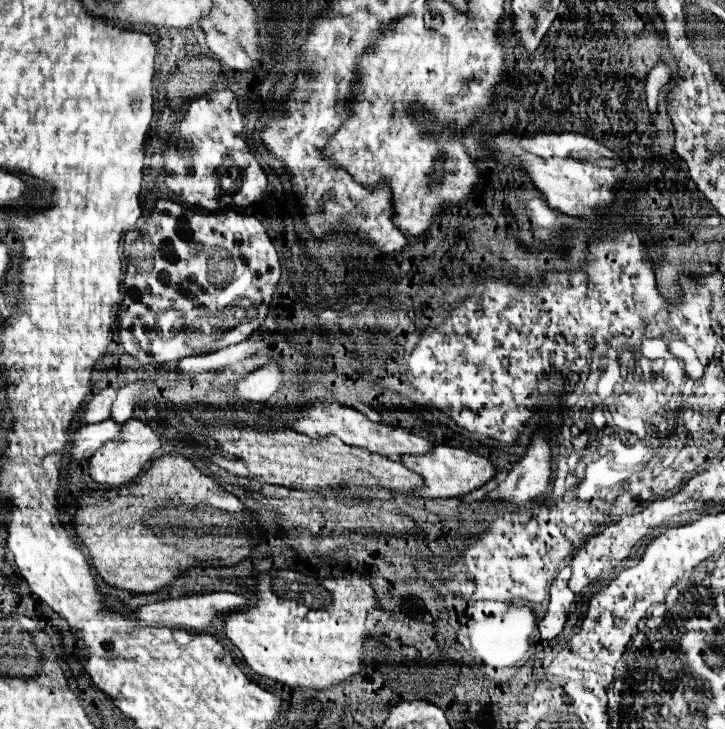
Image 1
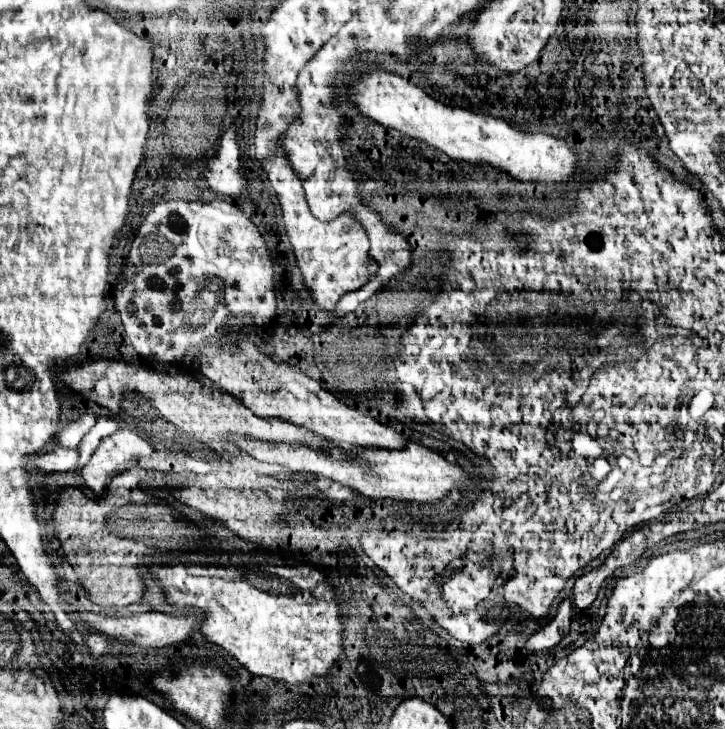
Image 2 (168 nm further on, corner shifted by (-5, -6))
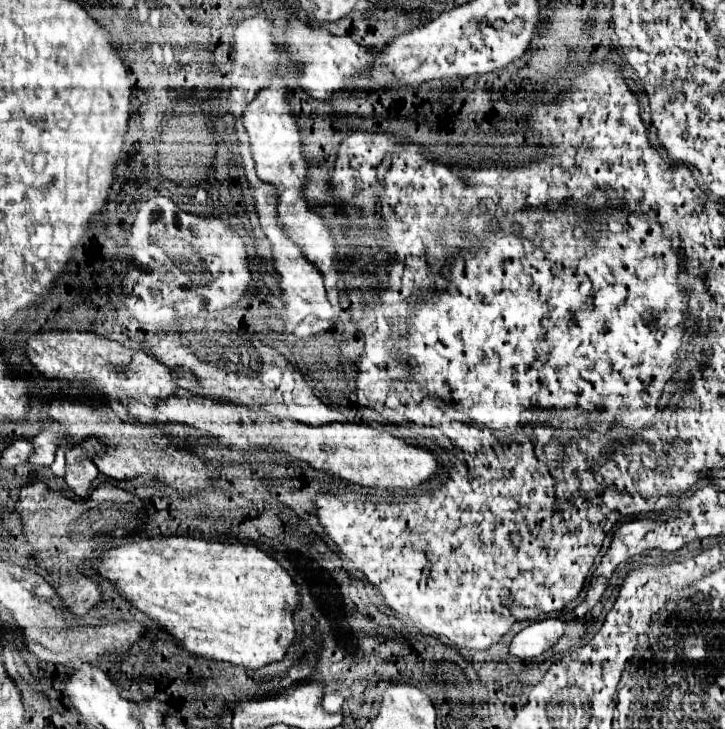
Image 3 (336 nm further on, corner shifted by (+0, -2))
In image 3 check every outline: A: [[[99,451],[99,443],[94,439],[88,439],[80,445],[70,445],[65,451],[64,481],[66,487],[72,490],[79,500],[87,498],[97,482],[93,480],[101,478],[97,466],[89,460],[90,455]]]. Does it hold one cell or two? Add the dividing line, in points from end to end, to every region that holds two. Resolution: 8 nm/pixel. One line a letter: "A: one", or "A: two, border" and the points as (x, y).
A: one

